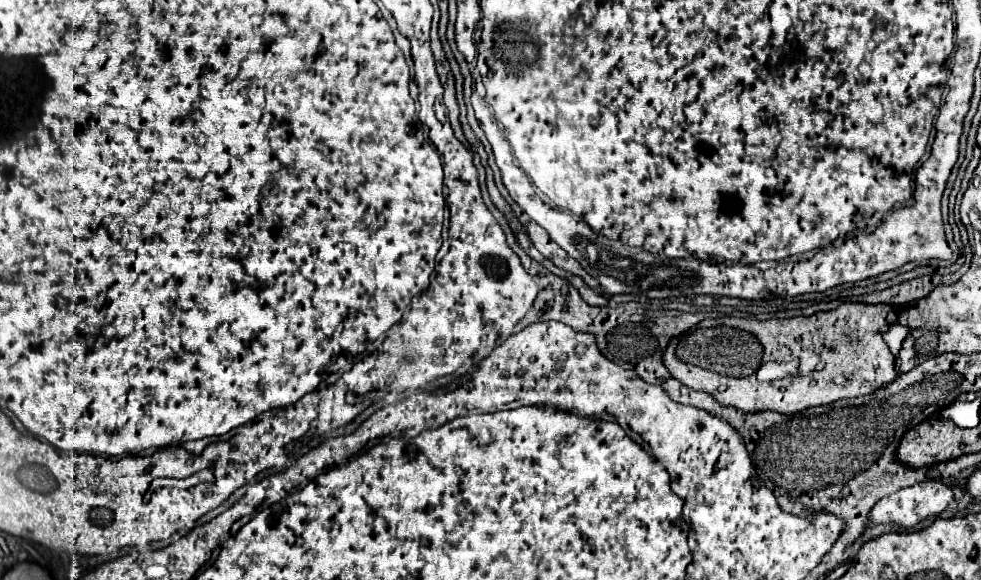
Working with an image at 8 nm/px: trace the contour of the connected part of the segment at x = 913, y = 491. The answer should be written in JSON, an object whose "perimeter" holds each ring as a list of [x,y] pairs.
{"perimeter":[[[924,479],[920,483],[914,483],[912,487],[904,487],[892,495],[882,497],[874,505],[870,519],[876,523],[896,521],[902,527],[912,527],[928,515],[942,513],[952,499],[954,499],[952,487],[940,481]]]}

